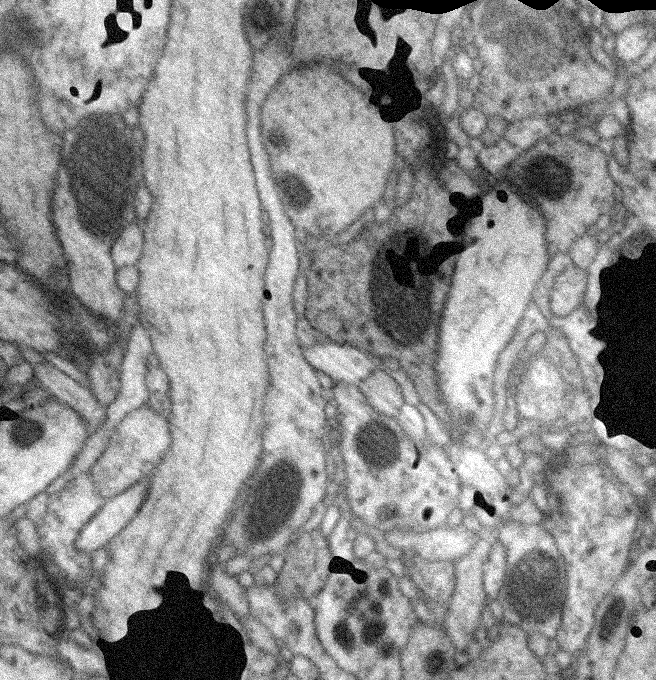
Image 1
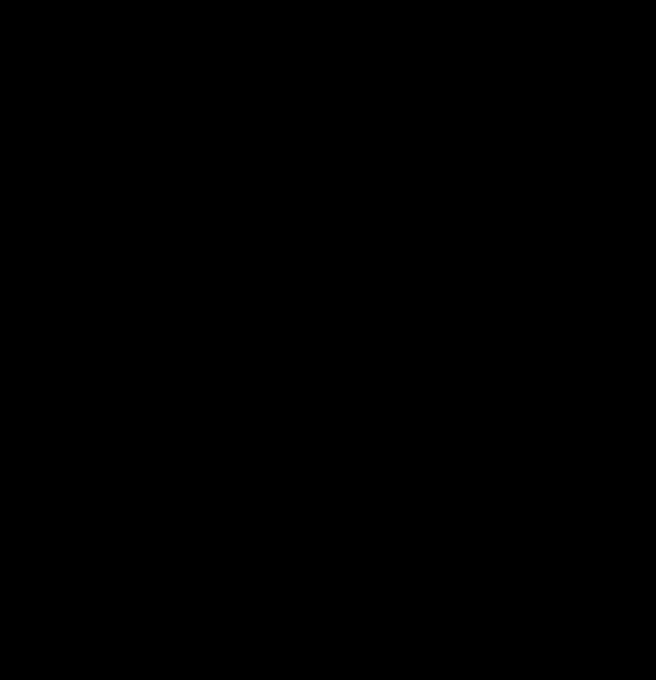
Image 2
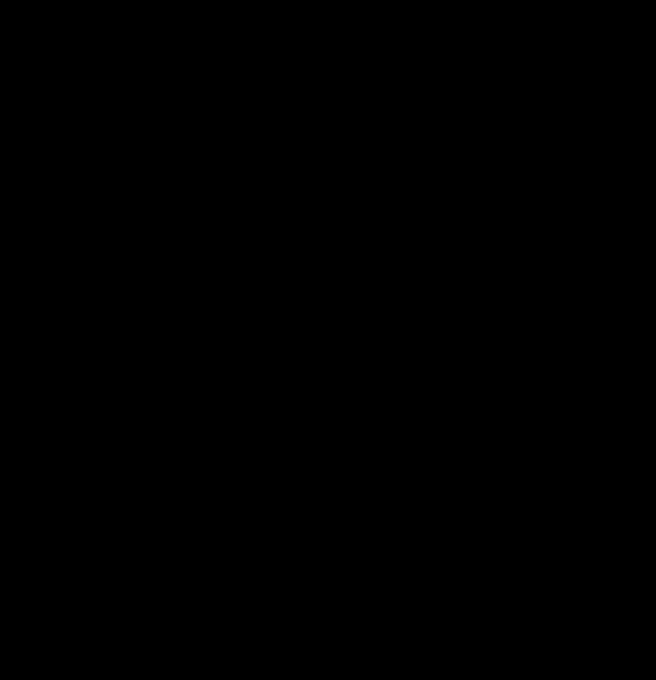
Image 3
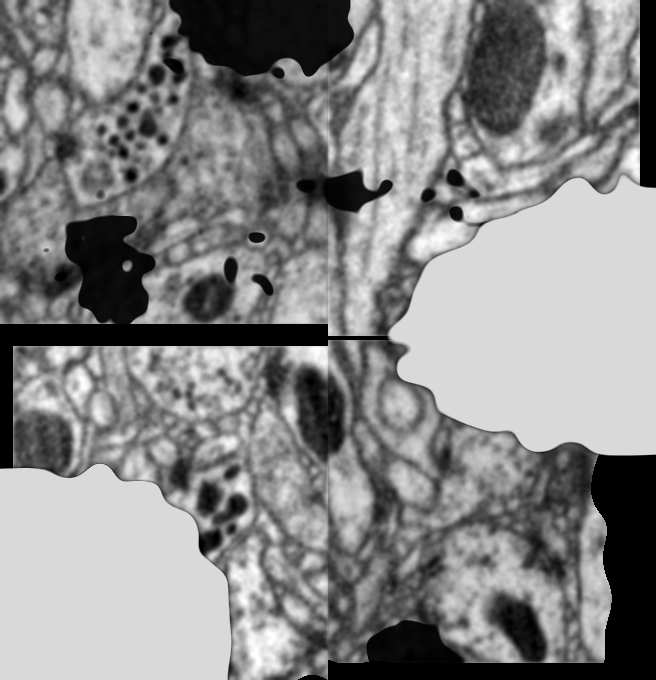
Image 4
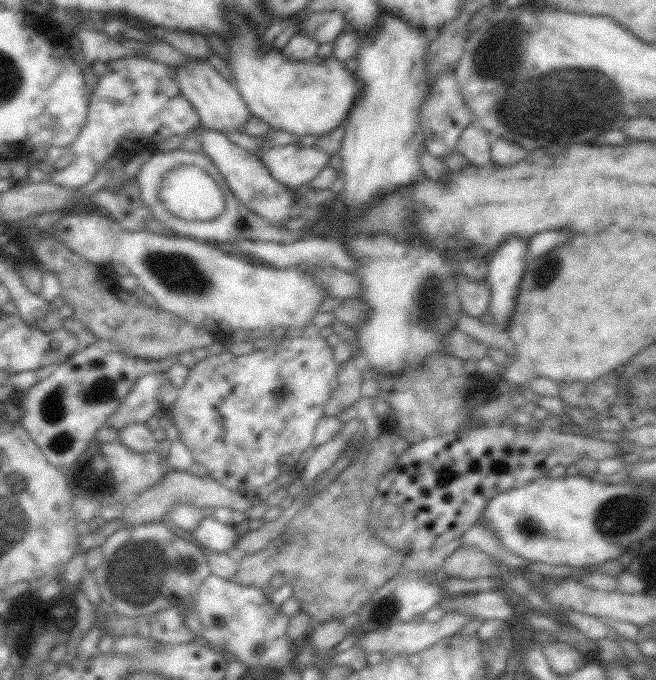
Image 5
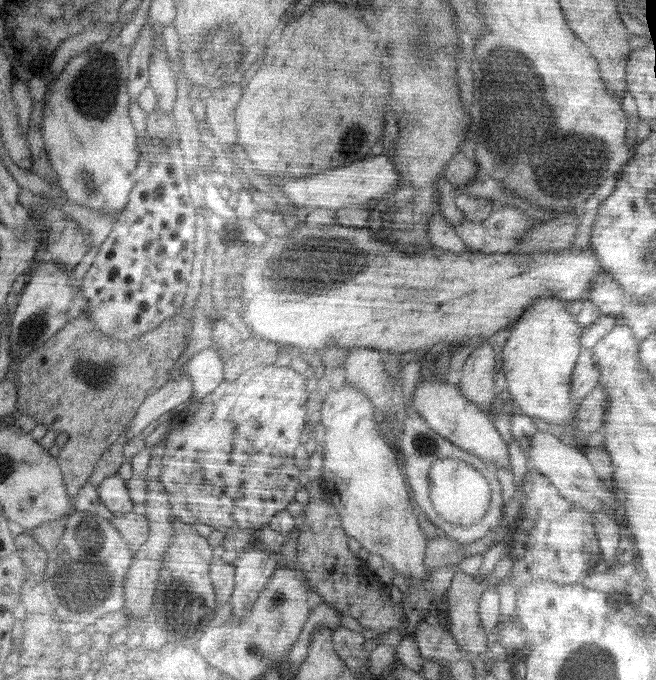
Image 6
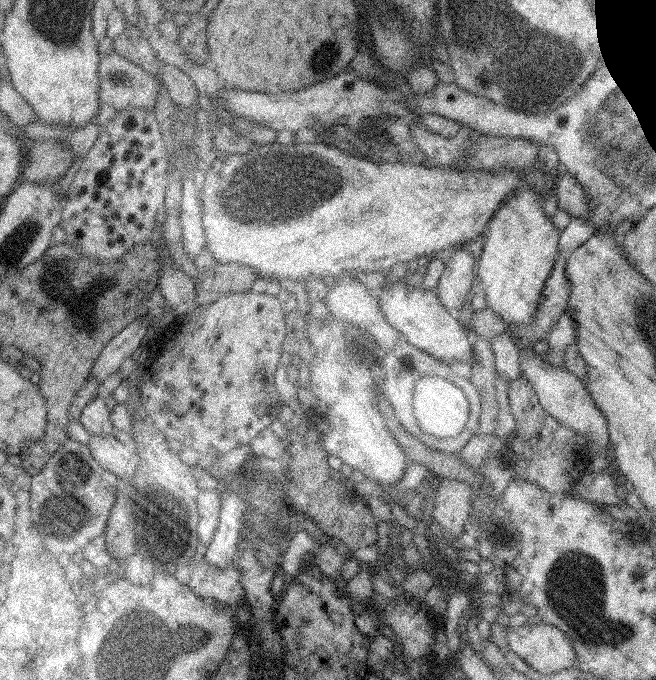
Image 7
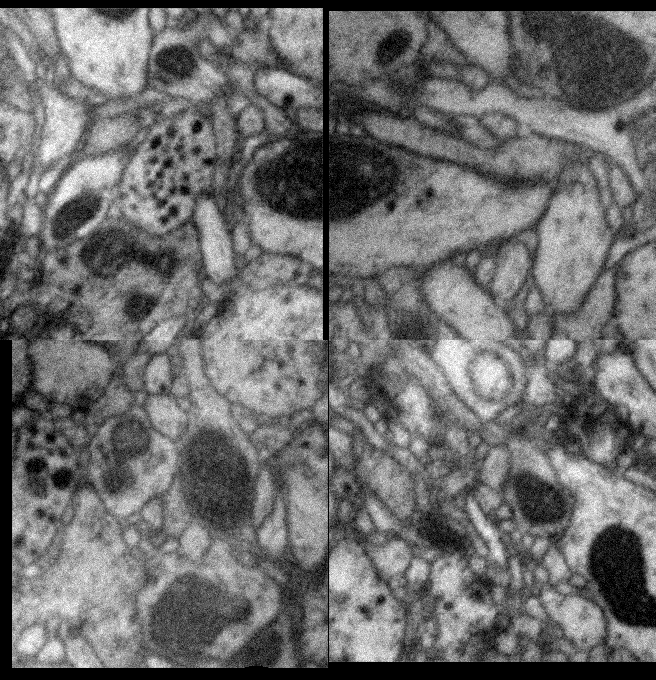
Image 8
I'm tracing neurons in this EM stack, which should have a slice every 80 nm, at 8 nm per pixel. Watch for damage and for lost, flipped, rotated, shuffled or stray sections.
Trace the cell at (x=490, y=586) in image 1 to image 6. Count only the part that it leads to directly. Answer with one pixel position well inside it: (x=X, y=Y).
(x=112, y=491)

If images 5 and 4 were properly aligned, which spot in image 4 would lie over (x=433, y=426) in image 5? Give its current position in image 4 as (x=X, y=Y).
(x=191, y=143)

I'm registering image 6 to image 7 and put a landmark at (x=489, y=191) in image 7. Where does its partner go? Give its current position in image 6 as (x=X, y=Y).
(x=516, y=278)

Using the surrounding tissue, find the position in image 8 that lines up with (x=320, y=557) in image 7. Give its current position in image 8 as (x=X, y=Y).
(x=364, y=522)

